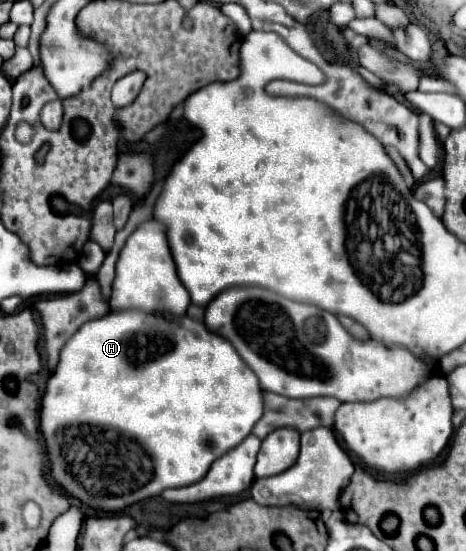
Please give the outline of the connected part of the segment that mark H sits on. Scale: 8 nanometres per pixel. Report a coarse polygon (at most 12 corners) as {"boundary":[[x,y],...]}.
{"boundary":[[189,315],[81,325],[41,401],[109,513],[201,481],[263,417]]}

